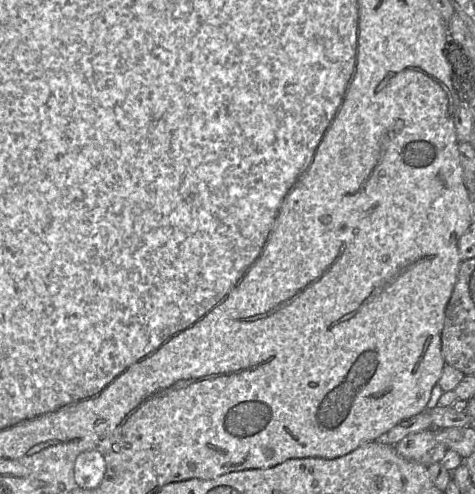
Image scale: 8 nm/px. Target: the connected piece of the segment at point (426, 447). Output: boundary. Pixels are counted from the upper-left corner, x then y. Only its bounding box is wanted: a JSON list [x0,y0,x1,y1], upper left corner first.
[395,428,447,467]

